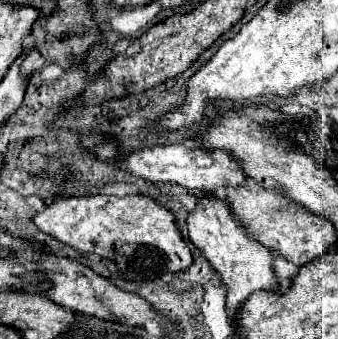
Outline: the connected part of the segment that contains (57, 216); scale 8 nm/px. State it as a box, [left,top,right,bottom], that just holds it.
[32,195,192,283]

